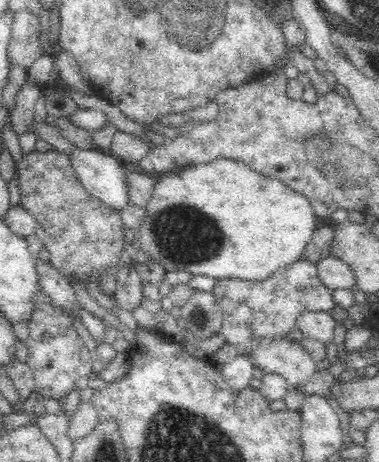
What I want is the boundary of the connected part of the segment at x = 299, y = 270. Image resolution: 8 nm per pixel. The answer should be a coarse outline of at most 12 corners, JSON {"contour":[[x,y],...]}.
{"contour":[[316,263],[266,280],[218,279],[219,332],[240,355],[330,313]]}

